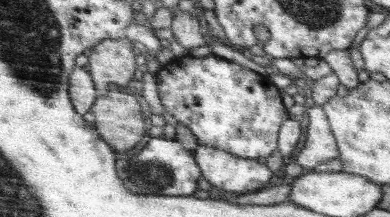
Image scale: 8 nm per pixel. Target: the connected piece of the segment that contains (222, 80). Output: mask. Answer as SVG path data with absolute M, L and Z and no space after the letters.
M190 54L175 56L169 63L163 64L155 75L159 99L165 107L165 113L173 116L179 124L187 126L198 139L198 145L217 147L249 159L269 157L275 151L277 133L281 133L279 127L289 118L285 115L277 86L269 81L269 76L263 77L249 68L215 55L196 58Z

